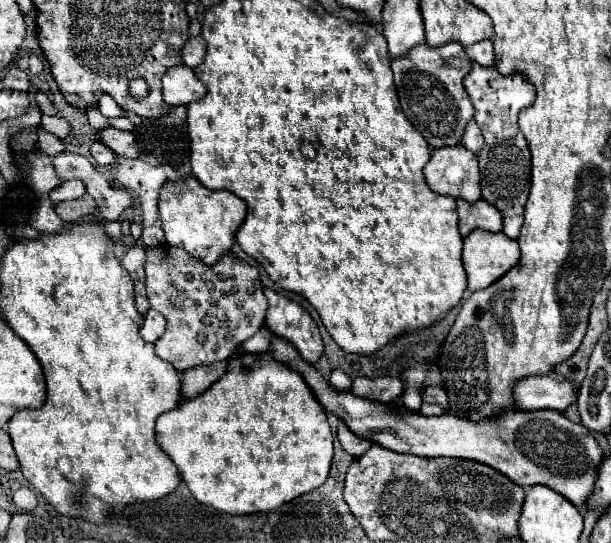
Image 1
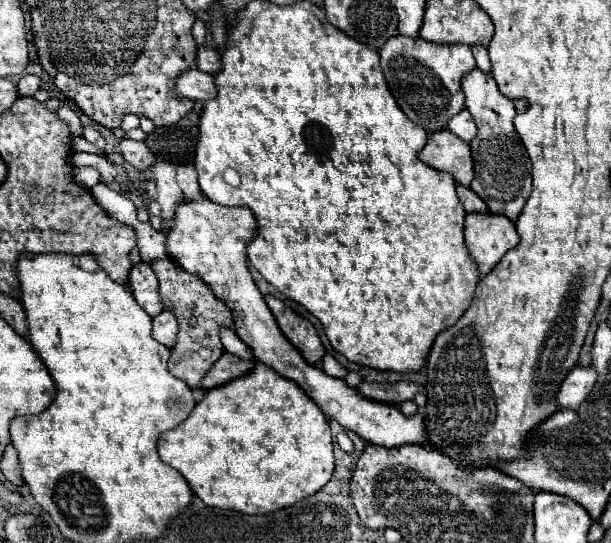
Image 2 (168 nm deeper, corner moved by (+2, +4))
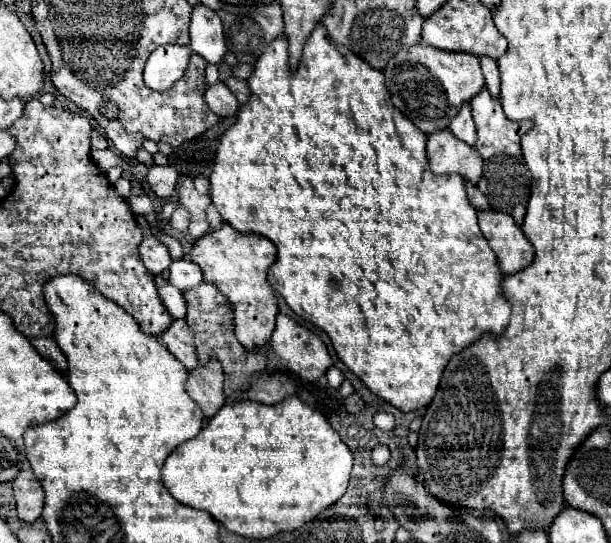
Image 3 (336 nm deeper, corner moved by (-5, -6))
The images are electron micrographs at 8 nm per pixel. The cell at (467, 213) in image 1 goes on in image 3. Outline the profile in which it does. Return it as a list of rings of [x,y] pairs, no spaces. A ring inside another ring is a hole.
[[[466,182],[466,192],[468,192],[468,200],[472,202],[472,206],[474,206],[476,210],[488,210],[488,208],[490,208],[486,196],[484,196],[474,184],[468,184],[468,182]]]

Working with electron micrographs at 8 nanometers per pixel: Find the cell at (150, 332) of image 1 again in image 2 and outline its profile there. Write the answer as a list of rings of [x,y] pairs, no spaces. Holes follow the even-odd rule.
[[[163,310],[157,316],[153,316],[153,338],[165,346],[173,346],[175,342],[175,334],[177,334],[177,318],[173,316],[173,312]]]

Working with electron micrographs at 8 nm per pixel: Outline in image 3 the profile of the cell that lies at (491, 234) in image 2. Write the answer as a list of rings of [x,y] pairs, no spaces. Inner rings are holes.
[[[482,210],[478,212],[478,224],[484,238],[496,252],[504,274],[520,272],[534,260],[534,246],[512,216],[496,210]]]

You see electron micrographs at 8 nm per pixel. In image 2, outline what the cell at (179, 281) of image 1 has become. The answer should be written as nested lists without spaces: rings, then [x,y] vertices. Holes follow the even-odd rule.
[[[171,256],[155,258],[151,262],[151,270],[155,270],[159,280],[159,296],[167,310],[171,310],[177,316],[179,330],[175,346],[171,348],[169,356],[169,372],[183,382],[187,382],[189,388],[199,388],[201,378],[207,374],[207,370],[217,362],[217,358],[223,354],[221,344],[221,328],[233,328],[235,320],[231,310],[213,296],[211,288],[195,274],[185,272],[177,262],[173,262]]]

